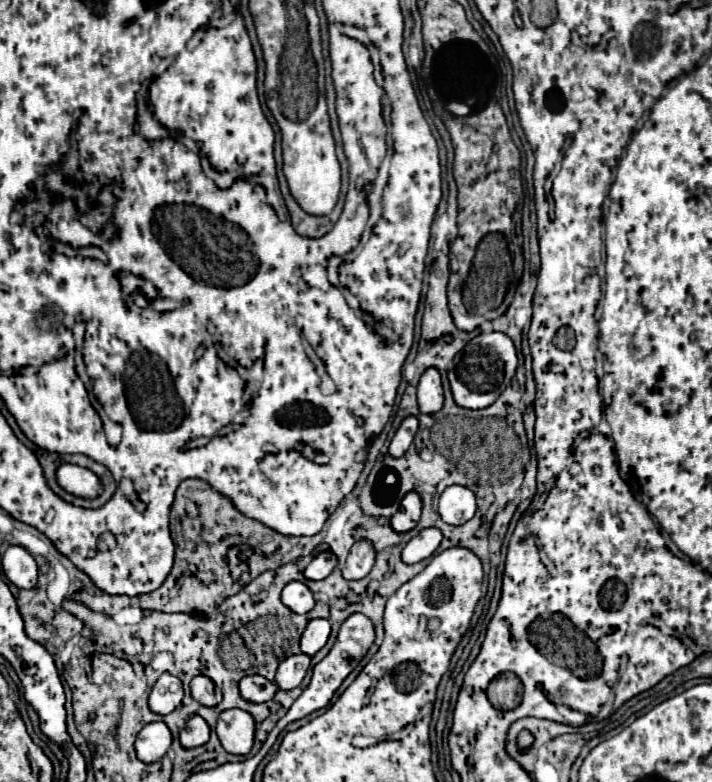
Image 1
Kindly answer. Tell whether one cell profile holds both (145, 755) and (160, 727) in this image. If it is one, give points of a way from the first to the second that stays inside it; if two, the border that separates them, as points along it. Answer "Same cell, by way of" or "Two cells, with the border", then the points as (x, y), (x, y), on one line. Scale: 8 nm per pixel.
Same cell, by way of (151, 741)

